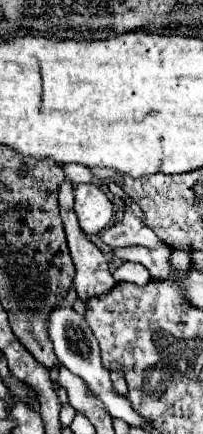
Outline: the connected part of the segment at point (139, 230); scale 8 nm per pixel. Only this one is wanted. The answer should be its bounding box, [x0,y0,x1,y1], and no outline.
[98,213,163,247]

